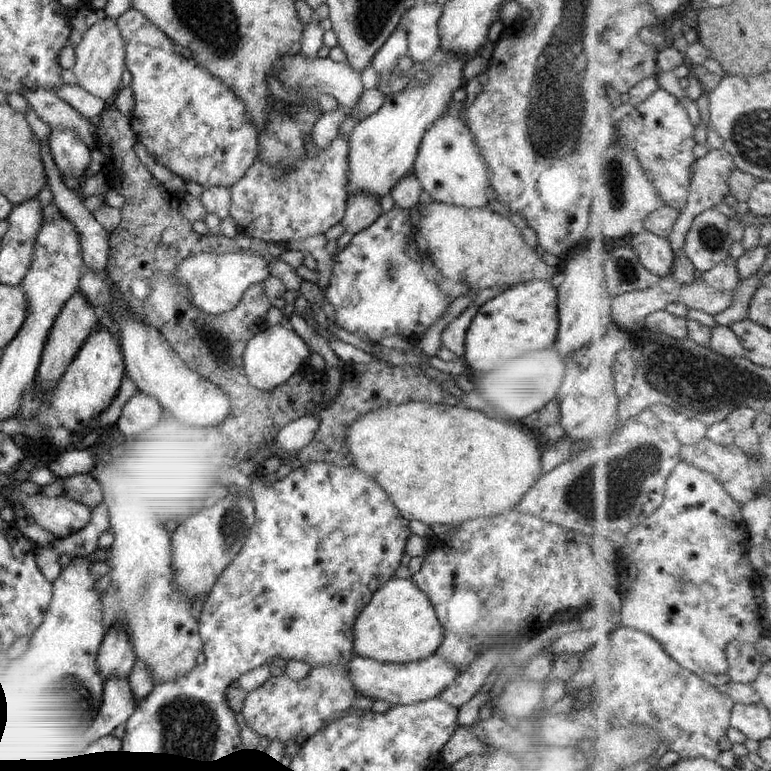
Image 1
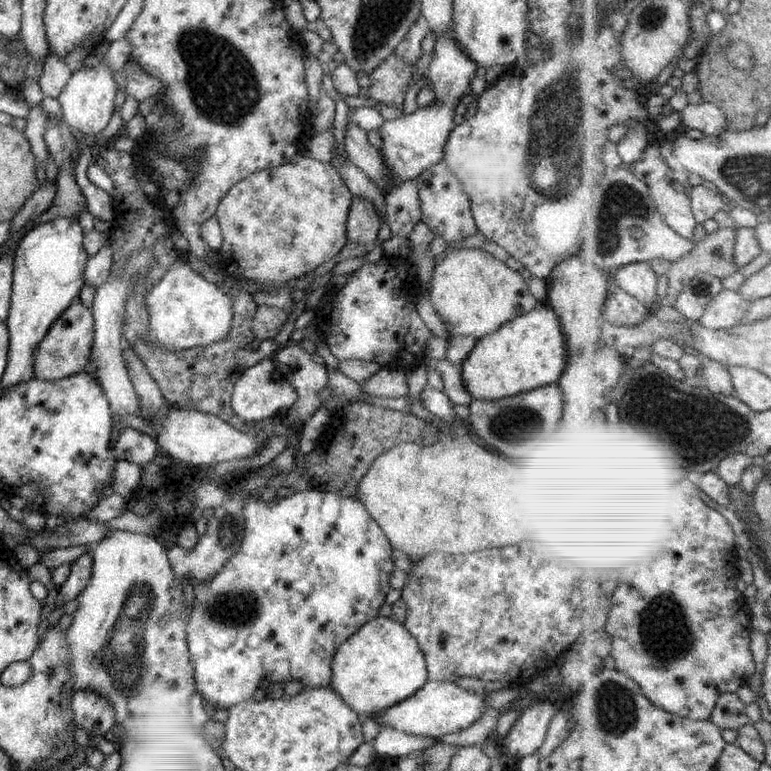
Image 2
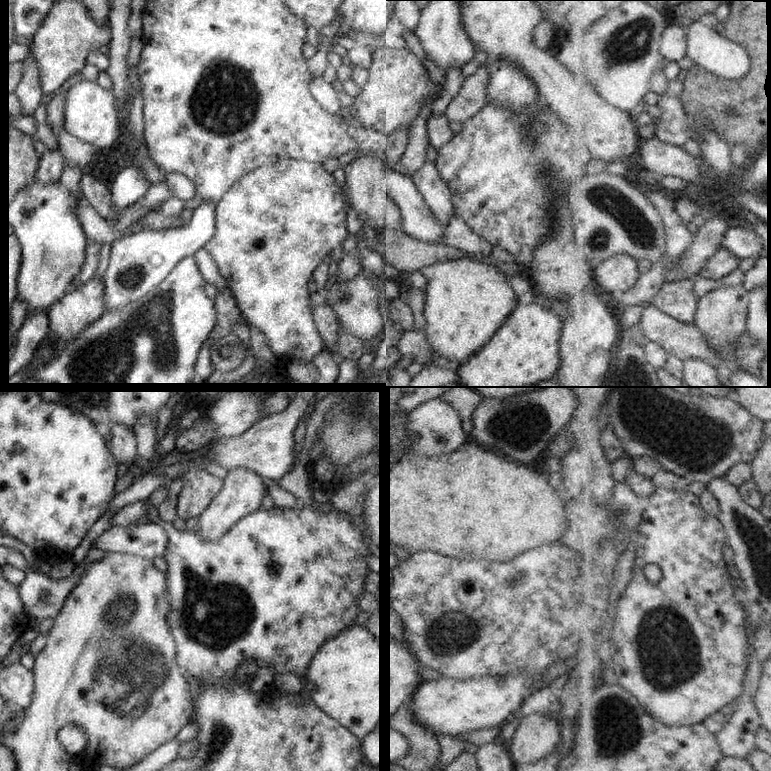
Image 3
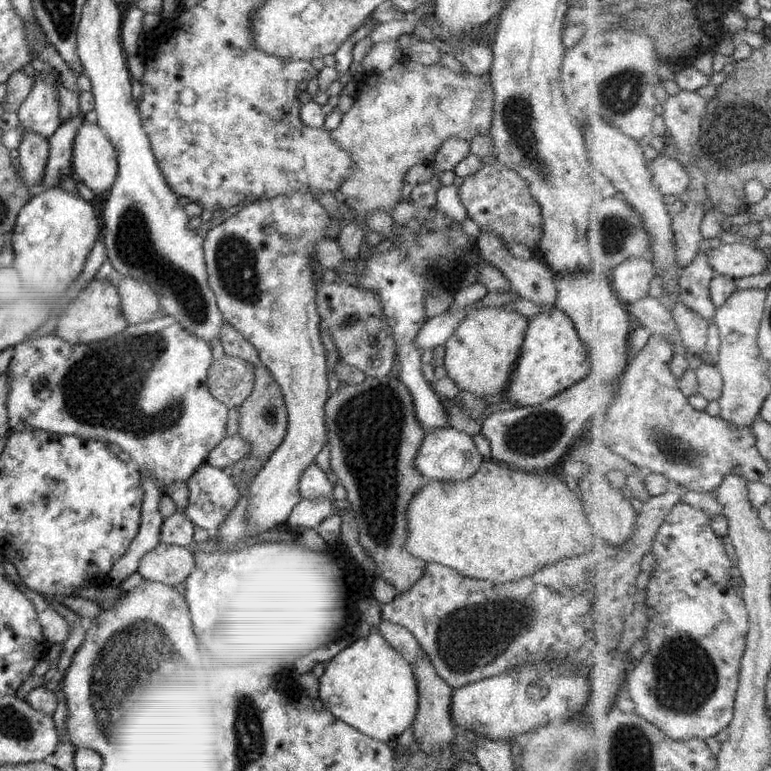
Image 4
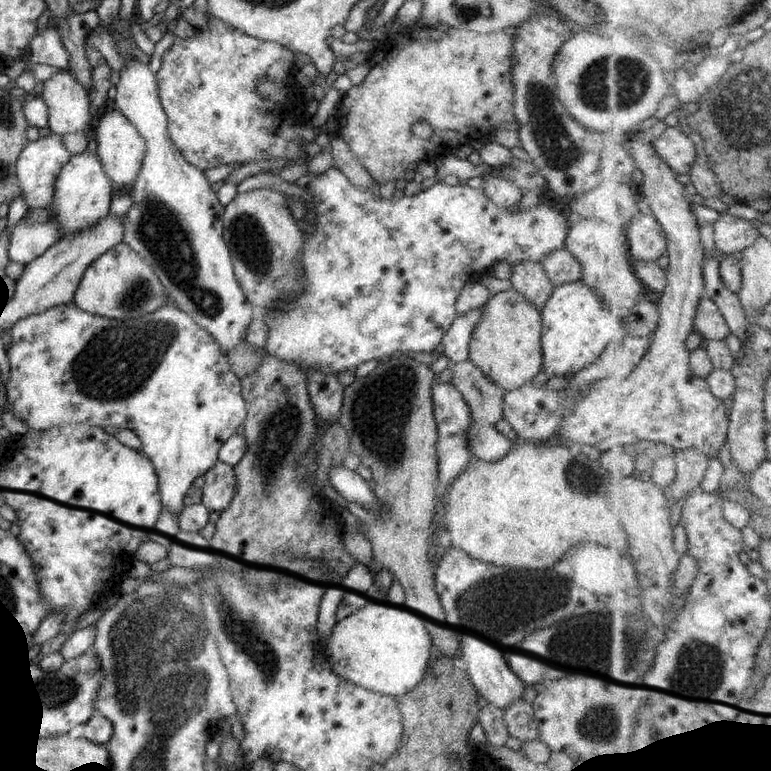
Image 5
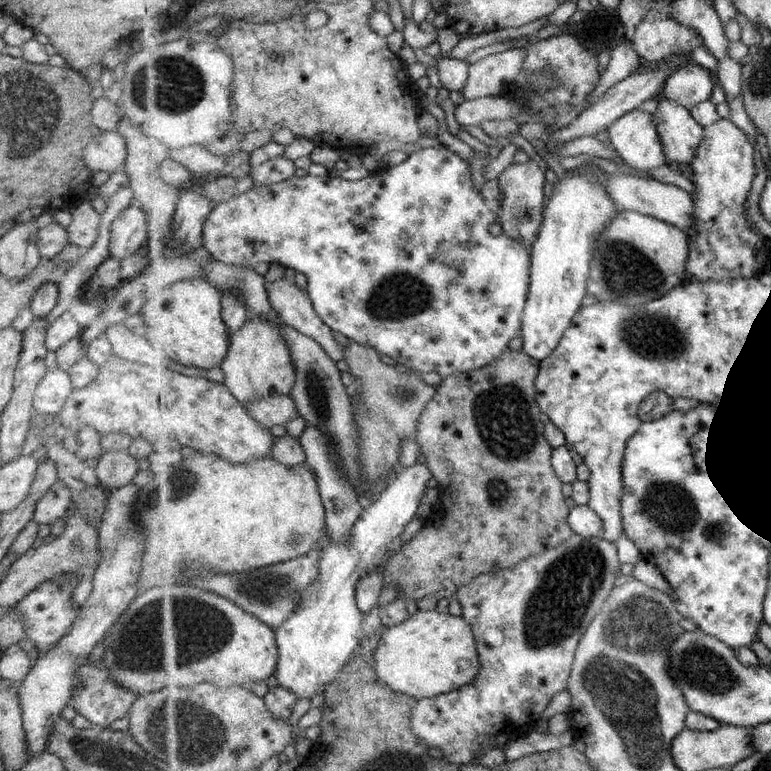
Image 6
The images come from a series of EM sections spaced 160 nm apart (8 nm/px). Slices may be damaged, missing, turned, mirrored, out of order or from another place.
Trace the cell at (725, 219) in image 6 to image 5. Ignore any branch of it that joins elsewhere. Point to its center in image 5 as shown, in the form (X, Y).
(37, 164)

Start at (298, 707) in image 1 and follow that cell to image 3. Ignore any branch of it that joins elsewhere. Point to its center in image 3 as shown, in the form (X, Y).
(281, 750)

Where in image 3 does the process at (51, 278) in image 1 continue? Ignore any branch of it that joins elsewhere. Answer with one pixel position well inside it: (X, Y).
(52, 242)

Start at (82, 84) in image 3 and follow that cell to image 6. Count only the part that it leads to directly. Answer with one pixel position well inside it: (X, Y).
(635, 136)

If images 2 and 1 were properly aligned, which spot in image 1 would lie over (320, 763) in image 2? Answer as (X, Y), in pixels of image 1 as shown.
(334, 728)

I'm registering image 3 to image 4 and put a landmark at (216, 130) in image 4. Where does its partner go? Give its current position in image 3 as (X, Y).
(212, 104)

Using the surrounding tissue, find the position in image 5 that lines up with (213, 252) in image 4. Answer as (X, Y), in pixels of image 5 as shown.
(231, 229)

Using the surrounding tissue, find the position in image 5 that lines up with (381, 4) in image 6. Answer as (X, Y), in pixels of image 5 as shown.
(378, 14)

